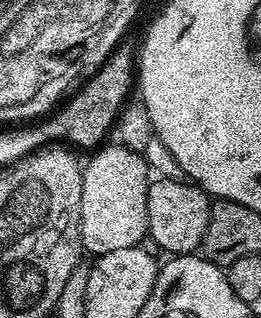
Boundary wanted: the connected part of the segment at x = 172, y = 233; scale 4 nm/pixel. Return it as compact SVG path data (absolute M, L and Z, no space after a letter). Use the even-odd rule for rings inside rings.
M184 179L153 180L148 187L146 207L148 237L154 241L157 250L165 249L168 255L192 255L203 246L212 205L208 194L199 185Z

